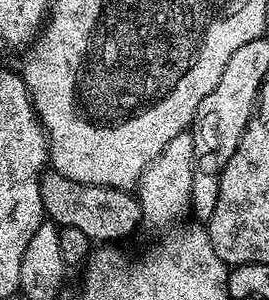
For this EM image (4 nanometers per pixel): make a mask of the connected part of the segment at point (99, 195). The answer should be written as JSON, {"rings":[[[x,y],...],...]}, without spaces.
{"rings":[[[49,169],[41,177],[41,196],[46,216],[58,228],[70,227],[87,233],[90,241],[101,245],[113,245],[117,239],[125,239],[138,226],[142,226],[141,202],[136,194],[120,187],[100,187],[69,179],[56,169]]]}

